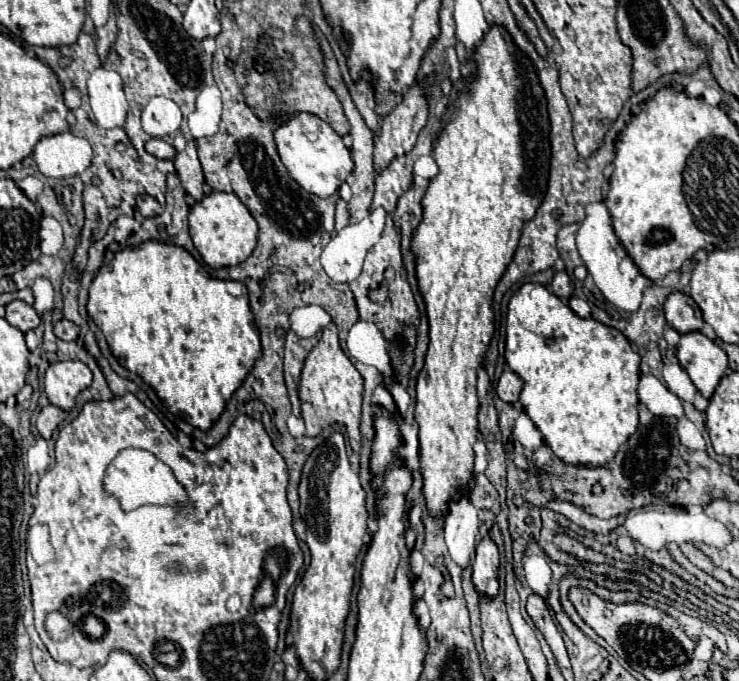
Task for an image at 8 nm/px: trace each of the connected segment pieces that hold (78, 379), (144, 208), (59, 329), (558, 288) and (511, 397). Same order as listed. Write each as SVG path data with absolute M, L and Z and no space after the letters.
M57 361L51 363L45 373L45 393L49 397L49 403L71 409L75 405L75 397L79 391L87 389L91 385L93 373L83 361Z
M139 195L137 199L137 209L145 215L145 217L155 217L163 213L163 207L159 205L159 201L151 195Z
M63 318L55 323L55 335L63 341L75 341L79 335L79 327L75 323Z
M557 271L555 277L553 277L553 283L551 283L551 289L557 297L565 297L569 299L573 295L573 281L571 277L567 275L567 271Z
M505 369L497 383L497 395L499 395L499 399L503 399L507 403L515 403L519 399L521 387L523 387L523 379L517 373L513 373L511 369Z

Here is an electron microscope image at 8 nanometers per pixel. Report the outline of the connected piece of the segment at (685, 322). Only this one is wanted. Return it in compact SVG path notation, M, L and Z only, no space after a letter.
M675 291L665 299L665 319L667 323L677 329L679 333L687 333L687 331L699 331L703 327L703 315L699 311L699 307L693 303L693 299L683 293L683 291Z

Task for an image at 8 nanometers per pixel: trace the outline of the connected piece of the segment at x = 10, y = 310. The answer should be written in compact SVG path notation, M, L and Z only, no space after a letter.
M15 299L15 301L11 301L11 303L7 305L7 315L5 315L5 319L7 319L13 327L21 329L23 333L29 331L29 329L35 329L35 327L41 323L41 317L39 317L37 311L33 309L33 305L29 305L29 303L21 301L21 299Z

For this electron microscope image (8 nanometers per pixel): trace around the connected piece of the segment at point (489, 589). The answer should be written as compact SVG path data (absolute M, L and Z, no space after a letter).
M483 537L481 543L477 545L477 555L475 555L475 563L473 563L473 585L475 591L483 597L493 599L499 591L499 553L497 553L497 545L489 539Z

